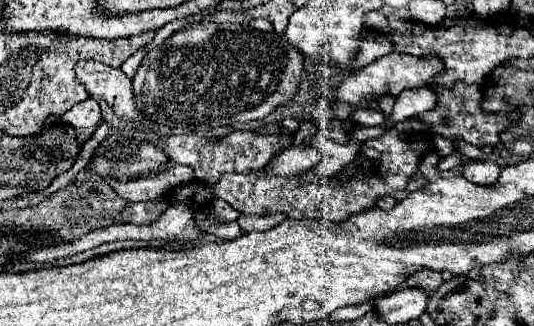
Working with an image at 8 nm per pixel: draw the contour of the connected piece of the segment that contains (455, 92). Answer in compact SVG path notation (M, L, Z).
M458 83L452 89L442 89L442 87L434 87L436 95L438 95L438 105L436 109L428 111L426 115L422 115L422 123L426 125L428 131L438 131L440 135L448 137L448 139L464 139L470 145L476 147L486 147L486 145L498 145L500 143L500 131L506 129L516 117L518 113L512 113L510 117L506 115L488 115L482 111L480 103L482 103L482 91L480 85L464 85Z

